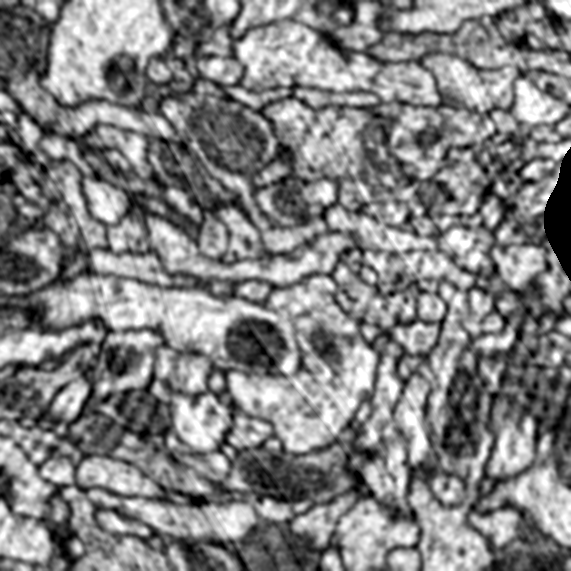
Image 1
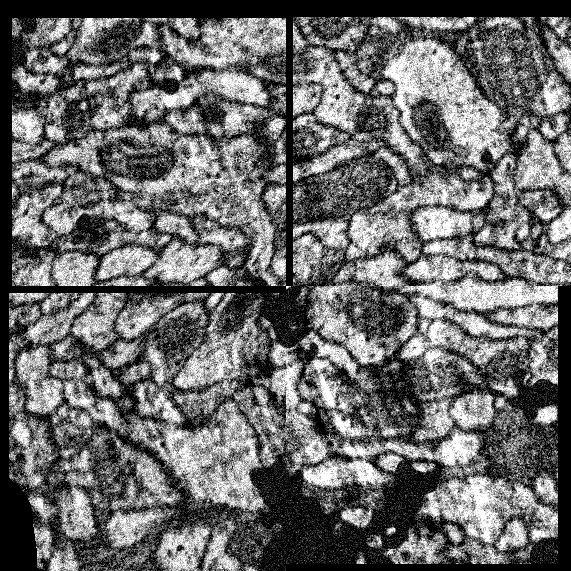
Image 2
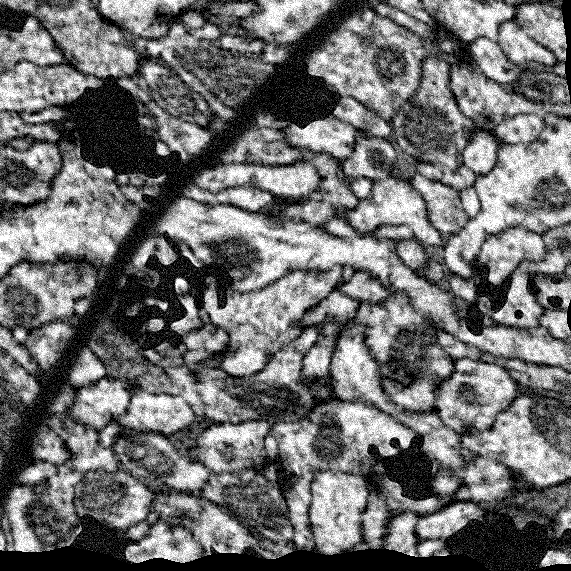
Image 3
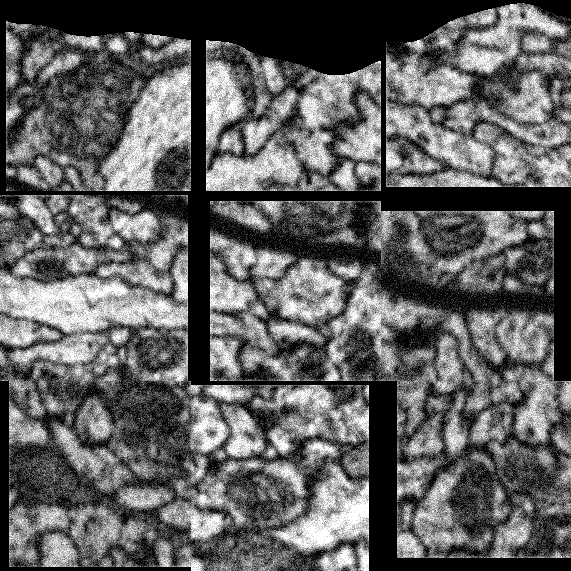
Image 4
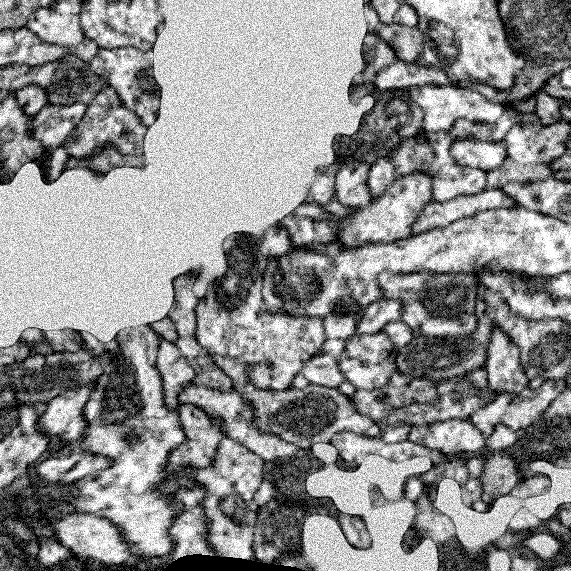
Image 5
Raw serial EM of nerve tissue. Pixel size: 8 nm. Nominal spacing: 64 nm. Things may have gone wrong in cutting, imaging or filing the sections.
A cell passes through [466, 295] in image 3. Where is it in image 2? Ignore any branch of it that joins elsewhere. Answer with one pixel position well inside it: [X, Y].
[63, 371]

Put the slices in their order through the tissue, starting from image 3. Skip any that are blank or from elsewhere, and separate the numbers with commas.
3, 1, 5, 4, 2

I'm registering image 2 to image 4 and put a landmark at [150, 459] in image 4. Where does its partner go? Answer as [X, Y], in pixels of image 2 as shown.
[402, 431]

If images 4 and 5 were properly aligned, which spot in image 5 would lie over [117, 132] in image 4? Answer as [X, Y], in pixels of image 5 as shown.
[510, 35]

